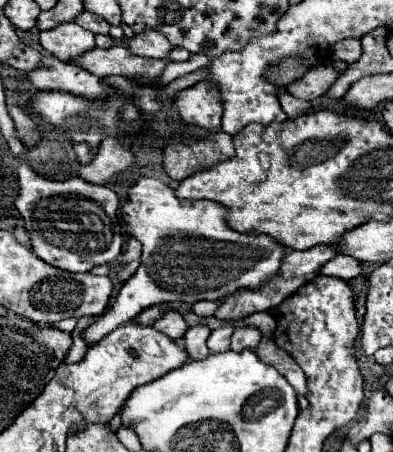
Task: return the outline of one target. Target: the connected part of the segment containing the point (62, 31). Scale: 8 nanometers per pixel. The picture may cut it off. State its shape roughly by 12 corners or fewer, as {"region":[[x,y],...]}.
{"region":[[76,22],[40,32],[40,44],[60,60],[82,56],[94,34]]}

